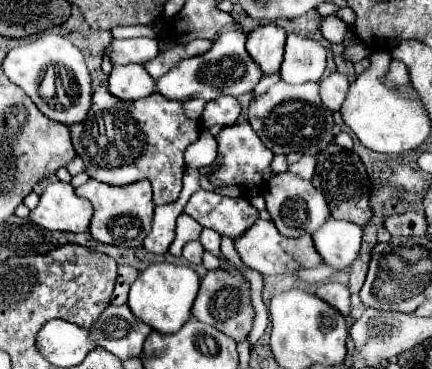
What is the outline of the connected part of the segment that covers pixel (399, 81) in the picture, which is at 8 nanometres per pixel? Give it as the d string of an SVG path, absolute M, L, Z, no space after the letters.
M392 59L390 71L388 71L388 81L390 81L392 85L406 85L406 83L410 83L406 65L404 65L404 63L398 63L396 59Z

